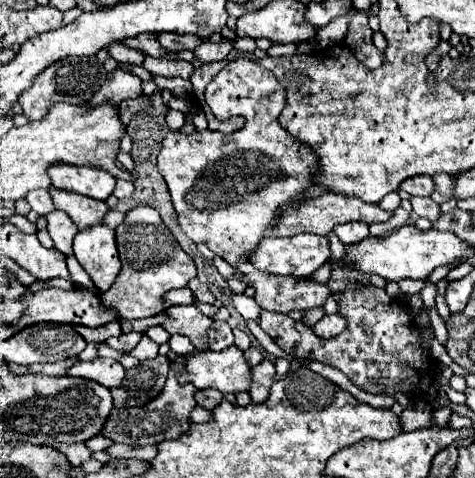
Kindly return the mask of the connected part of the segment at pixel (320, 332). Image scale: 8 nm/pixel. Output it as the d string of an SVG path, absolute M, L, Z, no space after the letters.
M335 313L335 315L325 315L321 321L317 321L313 325L313 331L317 337L331 339L331 337L337 337L345 327L347 327L347 319L343 319L343 315L339 315L339 313Z

